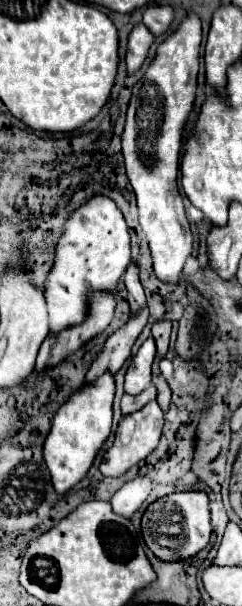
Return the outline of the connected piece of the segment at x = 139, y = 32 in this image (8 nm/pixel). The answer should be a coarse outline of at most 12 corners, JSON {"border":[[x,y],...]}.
{"border":[[143,24],[129,34],[129,74],[143,66],[153,34]]}

